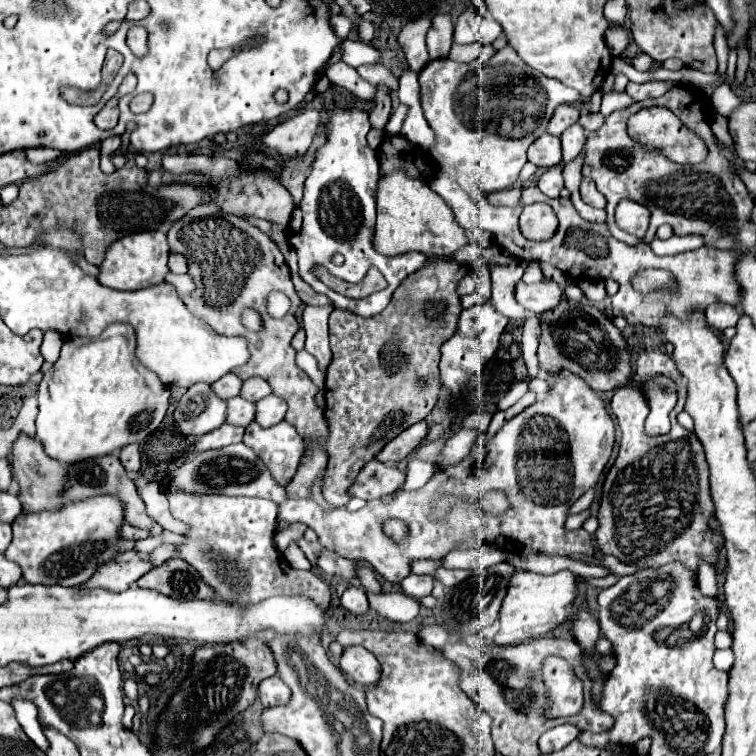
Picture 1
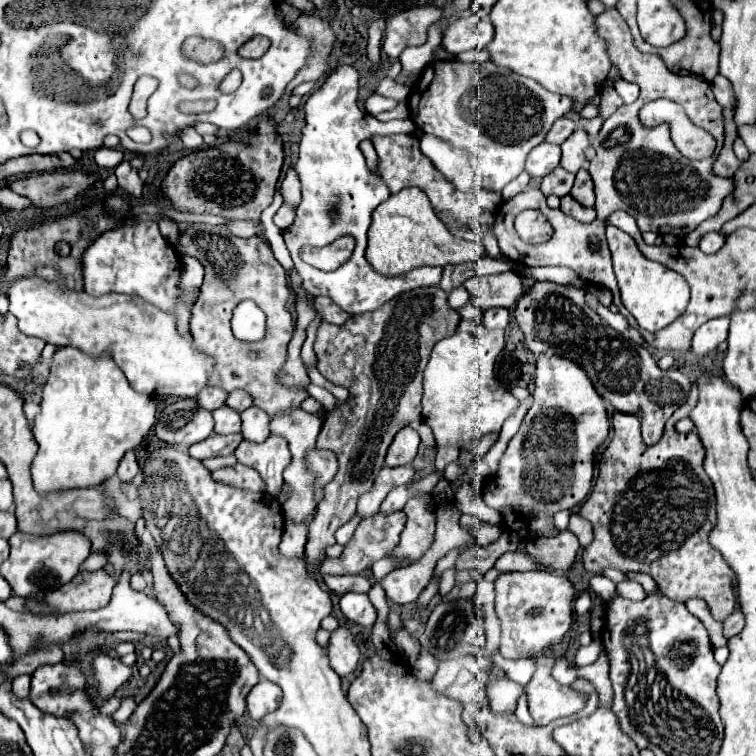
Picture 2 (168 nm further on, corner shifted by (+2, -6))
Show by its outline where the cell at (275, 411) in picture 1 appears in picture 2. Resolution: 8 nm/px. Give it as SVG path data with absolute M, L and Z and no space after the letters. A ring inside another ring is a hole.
M248 407L240 413L240 417L242 417L242 437L246 441L254 441L254 443L266 441L266 437L270 435L268 415L262 409Z

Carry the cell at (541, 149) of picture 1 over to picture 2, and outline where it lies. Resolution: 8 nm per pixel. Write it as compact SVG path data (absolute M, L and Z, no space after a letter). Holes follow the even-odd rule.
M542 143L540 147L534 147L526 159L526 173L532 179L542 179L550 171L554 171L560 165L560 147Z

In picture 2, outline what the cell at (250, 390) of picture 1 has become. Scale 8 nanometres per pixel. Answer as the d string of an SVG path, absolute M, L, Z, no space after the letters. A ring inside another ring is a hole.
M236 389L236 391L230 391L230 393L228 393L226 405L228 405L228 407L232 407L234 411L242 413L244 409L248 409L248 407L252 405L252 397L250 397L246 391L240 391L240 389Z

